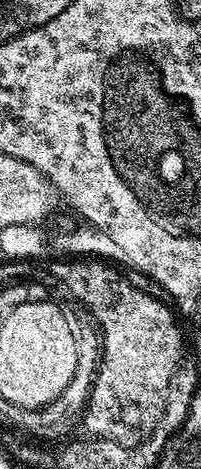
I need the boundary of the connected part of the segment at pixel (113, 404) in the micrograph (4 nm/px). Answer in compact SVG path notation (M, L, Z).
M67 258L64 264L55 264L51 268L51 272L92 312L94 323L97 325L101 333L101 359L99 362L99 370L95 374L95 385L91 387L91 396L87 399L87 410L83 414L81 421L82 427L85 428L91 424L91 428L95 428L95 432L103 432L103 436L115 436L115 440L123 440L123 444L131 444L131 440L139 440L139 432L143 432L143 428L147 428L147 424L155 424L155 416L159 416L159 408L163 408L163 392L167 392L167 383L176 379L179 368L179 359L183 356L183 332L179 329L179 324L175 321L175 316L158 300L155 296L150 296L147 292L142 292L137 285L131 280L126 280L121 273L118 272L116 265L111 262L104 262L99 258Z

